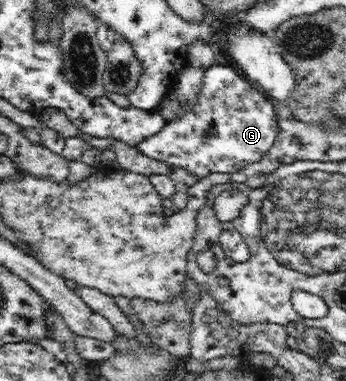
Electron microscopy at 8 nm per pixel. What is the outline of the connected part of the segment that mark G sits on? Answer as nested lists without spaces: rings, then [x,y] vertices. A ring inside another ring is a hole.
[[[214,64],[204,72],[197,103],[185,111],[181,117],[168,121],[158,134],[142,140],[136,149],[146,156],[166,161],[171,166],[183,168],[186,172],[193,174],[197,180],[202,180],[212,173],[230,175],[232,172],[238,172],[244,166],[258,162],[272,148],[272,144],[278,136],[280,118],[274,111],[274,106],[267,99],[268,96],[258,86],[254,86],[234,68]]]

